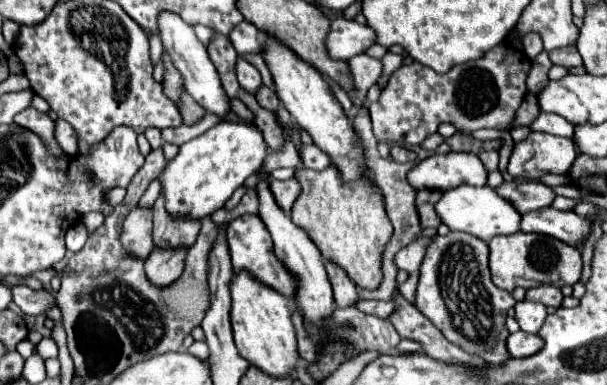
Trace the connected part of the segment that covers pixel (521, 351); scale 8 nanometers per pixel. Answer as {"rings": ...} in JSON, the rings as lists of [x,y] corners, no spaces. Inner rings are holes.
{"rings":[[[518,331],[508,337],[508,351],[512,357],[524,359],[524,357],[538,353],[542,347],[544,347],[544,341],[540,335],[530,335],[530,333]]]}

